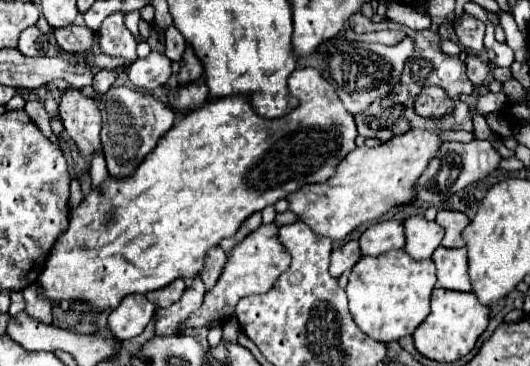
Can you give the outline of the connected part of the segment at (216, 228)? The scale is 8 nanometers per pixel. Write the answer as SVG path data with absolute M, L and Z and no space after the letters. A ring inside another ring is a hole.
M304 67L304 69L296 69L290 77L288 77L288 91L290 91L290 97L298 99L298 107L294 107L290 113L282 115L282 117L276 117L276 119L266 119L266 117L260 117L252 103L250 103L250 97L244 97L244 95L232 95L232 97L222 97L222 99L216 99L216 101L208 101L204 107L200 109L194 109L190 113L186 113L166 135L164 139L160 139L156 151L152 155L148 155L148 159L144 161L144 165L138 167L136 175L132 179L124 179L124 183L116 183L116 179L108 177L106 183L102 185L102 193L98 191L92 191L72 213L70 213L70 225L68 229L60 235L60 239L54 243L50 255L48 255L48 261L46 261L46 267L42 271L42 275L38 277L40 285L44 287L44 297L48 297L50 301L76 301L76 299L84 299L86 303L92 303L92 309L94 311L102 311L102 309L114 309L122 297L126 295L132 295L132 293L148 293L148 291L156 291L156 289L162 289L166 287L168 283L172 283L174 279L196 279L200 277L200 273L204 271L204 263L206 263L206 255L212 247L218 247L222 239L226 237L232 237L240 225L256 211L262 211L266 205L274 205L278 199L282 197L288 197L290 193L298 191L300 187L308 185L308 183L326 183L338 169L338 163L340 159L344 159L352 149L356 149L356 123L354 123L354 115L348 113L344 109L344 105L340 103L340 97L336 95L336 89L320 75L318 69L312 69L312 67ZM108 211L114 213L114 219L112 223L104 223L104 215L108 215Z

